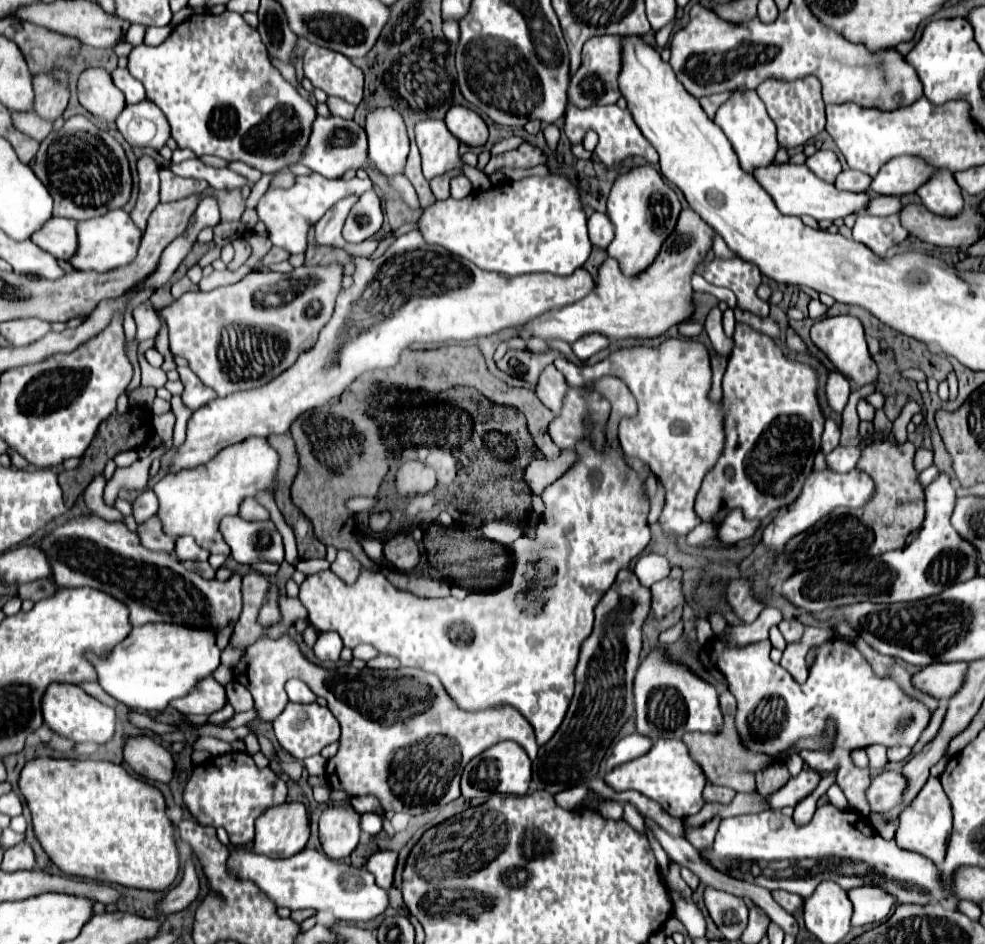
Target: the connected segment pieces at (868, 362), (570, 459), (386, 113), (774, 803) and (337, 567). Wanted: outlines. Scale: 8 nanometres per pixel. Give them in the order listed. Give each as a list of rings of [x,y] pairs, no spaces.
[[[838,315],[838,317],[826,317],[826,319],[820,319],[812,325],[812,331],[810,331],[810,337],[812,337],[812,343],[822,351],[826,353],[826,357],[846,375],[846,377],[852,377],[850,383],[852,383],[852,389],[856,387],[862,387],[866,383],[872,383],[878,375],[878,369],[868,353],[868,345],[866,345],[866,337],[864,337],[864,325],[858,317],[854,315]]]
[[[562,451],[556,459],[534,459],[528,465],[524,479],[534,495],[542,495],[542,491],[556,479],[560,479],[568,469],[572,469],[576,461],[578,455],[574,451]]]
[[[376,109],[366,117],[368,159],[386,175],[396,177],[404,173],[408,159],[408,135],[404,121],[396,109]]]
[[[804,769],[798,775],[790,777],[782,789],[766,795],[764,801],[768,801],[770,809],[794,807],[798,801],[802,801],[804,795],[812,793],[812,789],[818,785],[818,781],[820,781],[820,773],[816,773],[812,769]]]
[[[338,551],[338,557],[336,561],[332,563],[332,571],[344,581],[344,583],[356,583],[356,579],[360,577],[360,563],[354,561],[352,553],[348,551]]]

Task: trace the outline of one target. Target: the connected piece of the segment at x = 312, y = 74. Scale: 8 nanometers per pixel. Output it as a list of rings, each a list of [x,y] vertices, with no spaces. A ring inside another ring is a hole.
[[[298,37],[296,45],[294,45],[294,59],[302,59],[304,75],[312,81],[314,87],[326,91],[332,97],[340,97],[340,99],[344,99],[352,105],[360,105],[364,75],[360,73],[360,69],[348,57],[344,57],[344,55],[332,51],[332,49],[324,49],[320,45],[314,45],[304,37]]]

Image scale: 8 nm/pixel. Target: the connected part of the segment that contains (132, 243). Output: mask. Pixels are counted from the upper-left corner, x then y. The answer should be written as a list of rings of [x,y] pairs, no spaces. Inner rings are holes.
[[[112,211],[92,221],[80,221],[78,251],[70,263],[78,271],[96,271],[96,273],[106,273],[106,271],[130,265],[136,259],[140,239],[142,239],[142,231],[134,225],[134,221],[126,211]]]

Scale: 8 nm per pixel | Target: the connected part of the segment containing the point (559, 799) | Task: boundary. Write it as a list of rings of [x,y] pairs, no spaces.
[[[574,785],[574,787],[570,787],[570,789],[565,789],[564,791],[557,793],[554,798],[560,807],[574,810],[580,807],[580,801],[585,799],[587,792],[588,789],[585,785]]]

